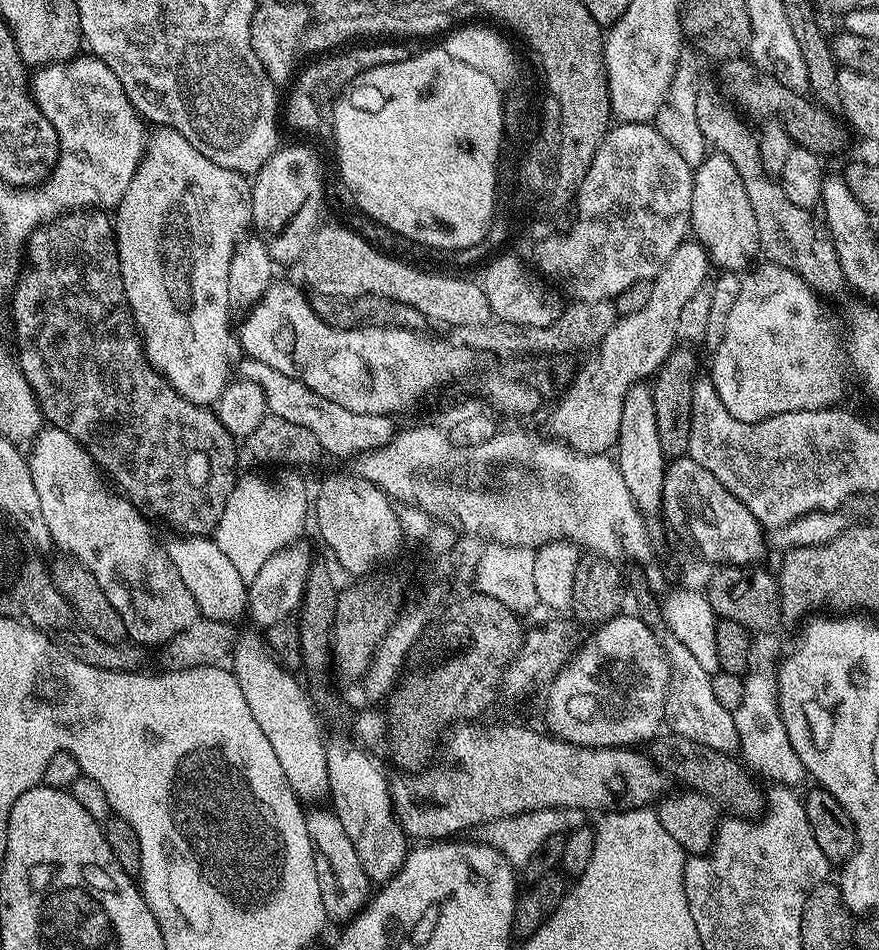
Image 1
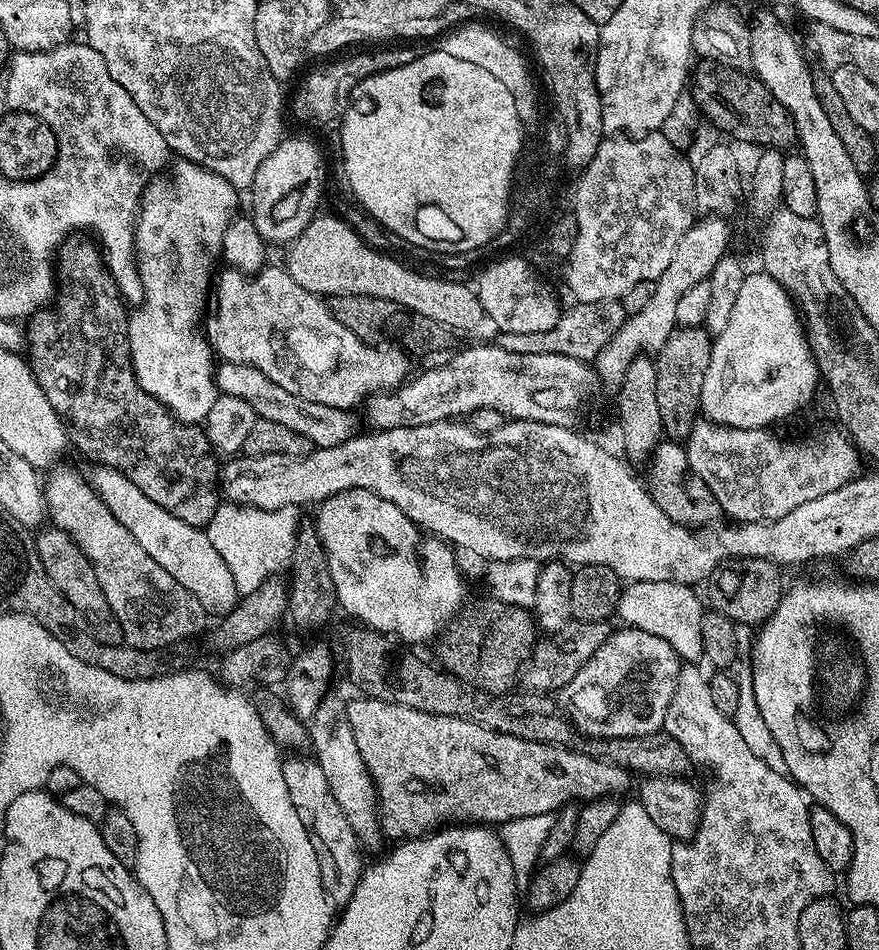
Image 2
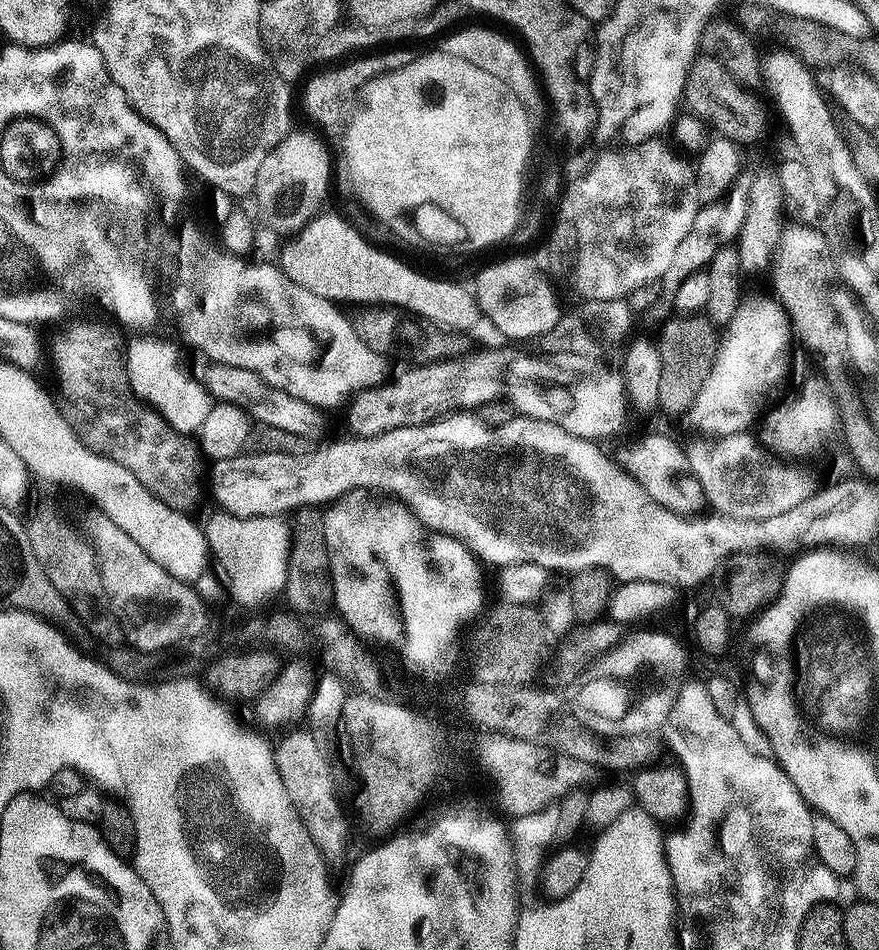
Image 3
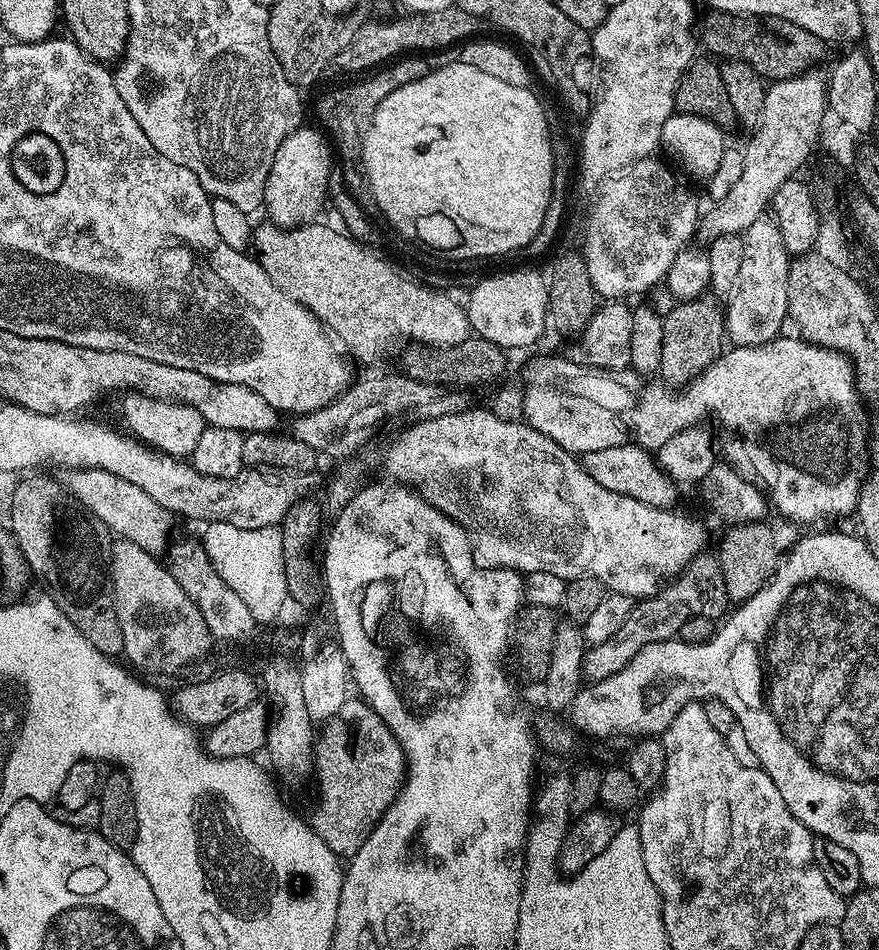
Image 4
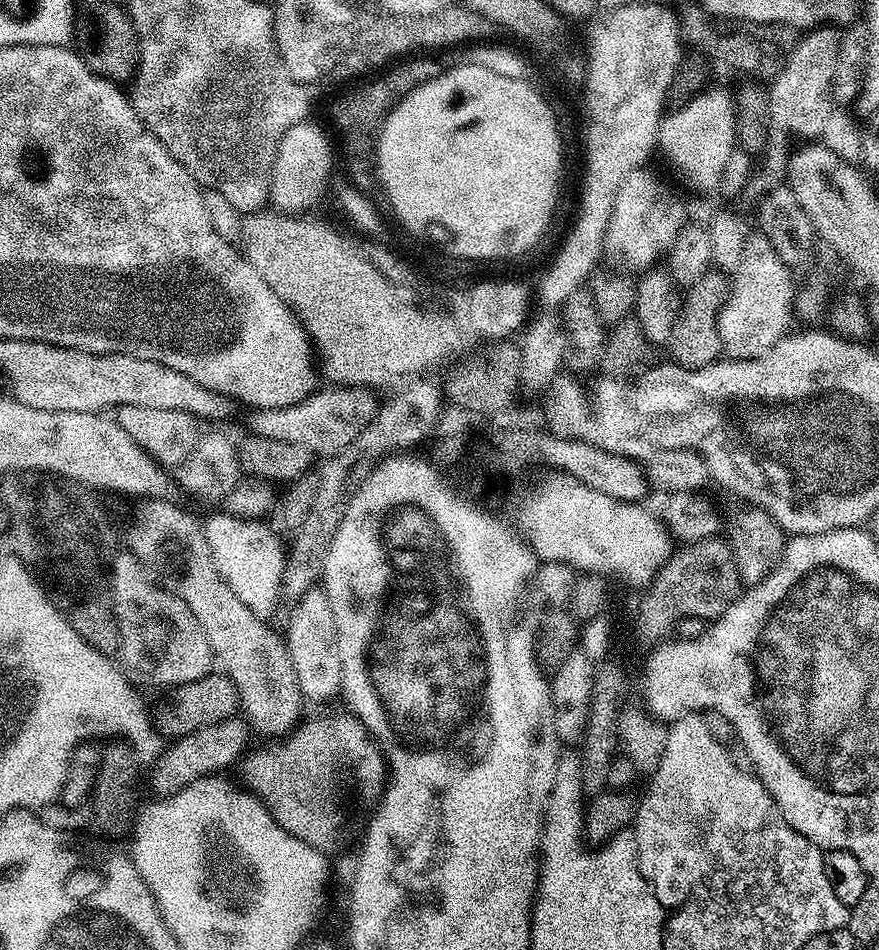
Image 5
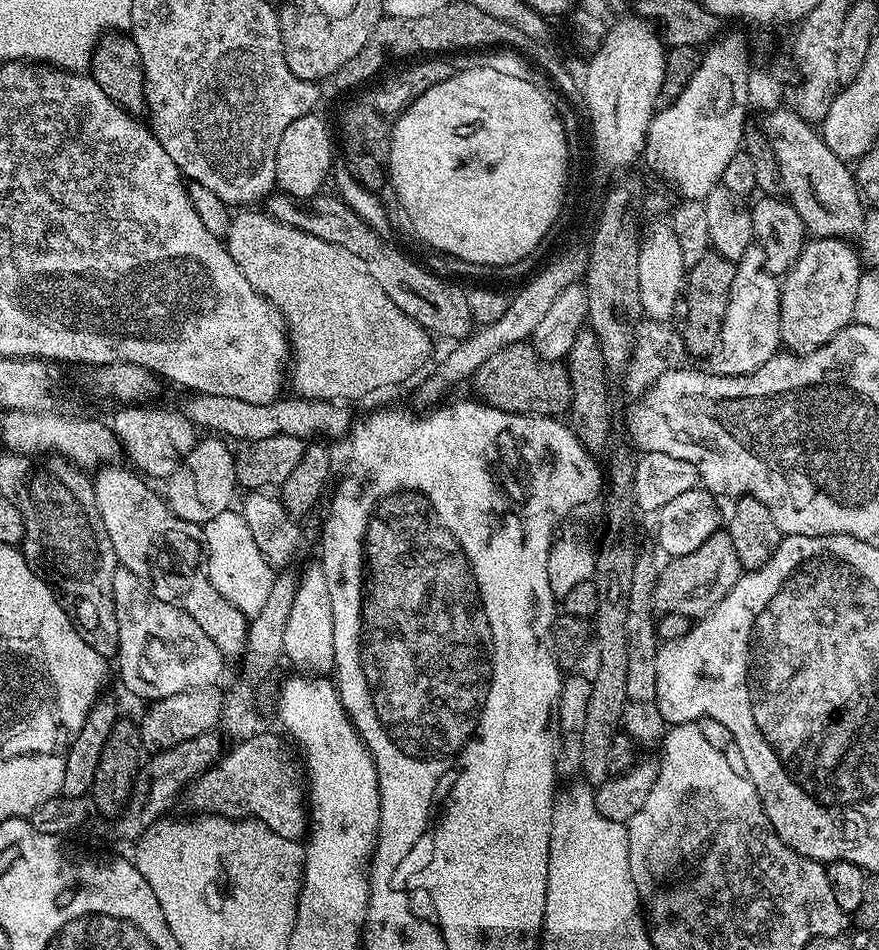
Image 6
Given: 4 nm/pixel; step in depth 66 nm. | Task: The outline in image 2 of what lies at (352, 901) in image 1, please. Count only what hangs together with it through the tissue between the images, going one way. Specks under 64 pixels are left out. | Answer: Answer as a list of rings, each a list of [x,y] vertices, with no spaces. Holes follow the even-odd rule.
[[[288,758],[284,760],[282,766],[282,778],[286,778],[290,802],[294,810],[298,810],[298,818],[302,818],[302,826],[306,826],[310,834],[310,842],[314,842],[314,854],[318,854],[318,870],[322,874],[322,886],[329,901],[336,906],[348,904],[366,864],[365,861],[360,861],[360,852],[362,853],[360,840],[354,834],[350,822],[346,822],[346,814],[342,814],[342,806],[338,806],[338,798],[334,798],[330,782],[326,782],[326,774],[322,774],[322,766],[312,758],[308,760]]]

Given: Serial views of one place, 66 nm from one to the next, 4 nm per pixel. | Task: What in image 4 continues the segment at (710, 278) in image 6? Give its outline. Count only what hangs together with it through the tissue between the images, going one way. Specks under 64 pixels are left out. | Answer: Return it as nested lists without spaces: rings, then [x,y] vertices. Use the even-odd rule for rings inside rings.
[[[708,294],[699,296],[697,300],[681,300],[671,306],[669,312],[663,313],[659,375],[669,385],[683,386],[691,384],[693,378],[705,372],[722,354],[726,344],[725,309],[719,299]]]

